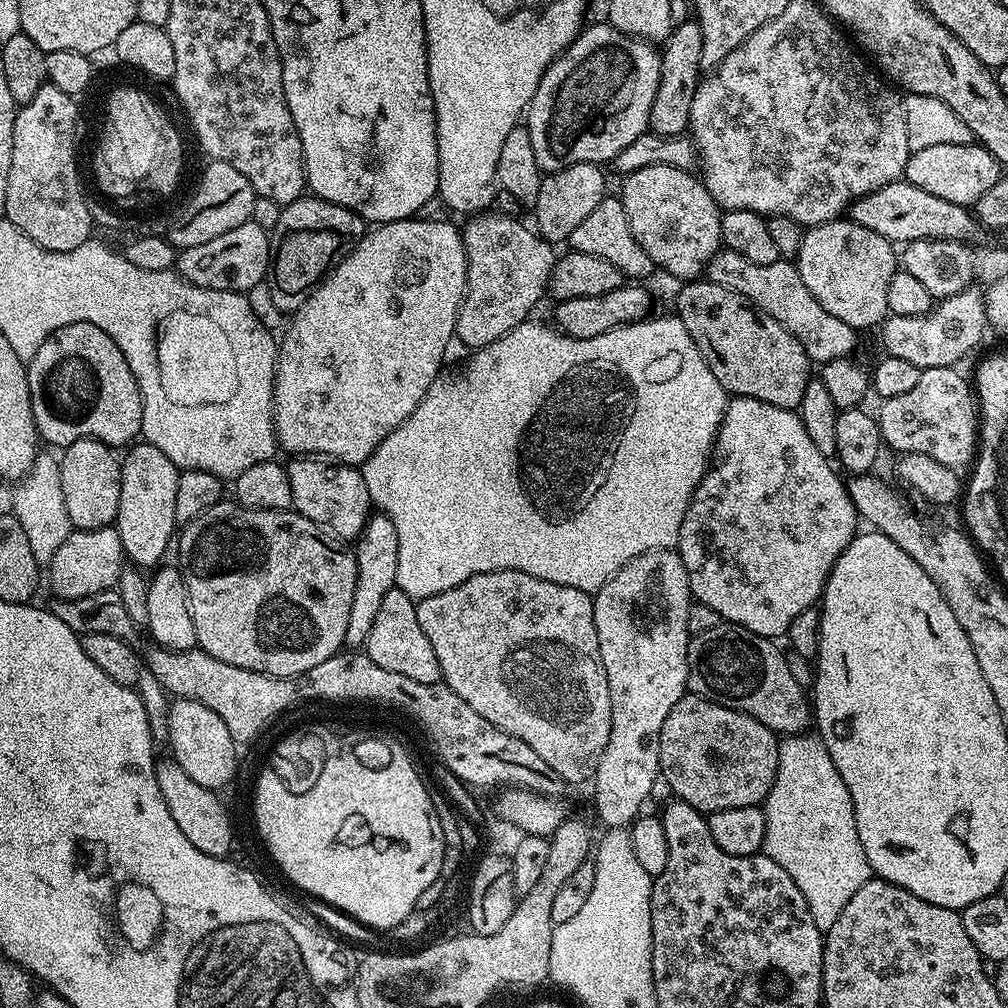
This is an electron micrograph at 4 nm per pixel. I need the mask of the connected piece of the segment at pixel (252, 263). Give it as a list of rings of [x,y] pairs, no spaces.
[[[248,220],[242,226],[234,226],[234,230],[226,234],[218,234],[218,238],[210,238],[210,242],[202,242],[202,246],[183,249],[176,257],[175,271],[194,286],[247,294],[252,287],[265,282],[271,267],[269,229]]]

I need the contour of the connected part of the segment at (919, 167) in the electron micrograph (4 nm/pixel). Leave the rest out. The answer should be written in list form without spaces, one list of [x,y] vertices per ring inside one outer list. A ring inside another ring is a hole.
[[[942,142],[942,146],[926,146],[922,150],[912,152],[904,167],[903,179],[918,186],[918,190],[926,190],[928,193],[934,194],[934,198],[946,198],[946,202],[972,206],[975,205],[978,198],[982,198],[982,194],[986,194],[986,190],[990,190],[990,186],[994,186],[994,182],[1000,180],[1001,175],[1002,165],[991,156],[983,144],[979,142],[971,144]]]

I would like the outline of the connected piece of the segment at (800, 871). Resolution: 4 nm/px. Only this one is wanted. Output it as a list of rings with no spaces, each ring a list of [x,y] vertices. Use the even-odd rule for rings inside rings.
[[[808,735],[784,736],[780,740],[774,786],[762,805],[766,818],[762,852],[778,862],[778,866],[782,866],[790,878],[794,878],[794,886],[798,886],[798,890],[802,890],[802,898],[806,898],[814,926],[818,926],[823,934],[830,930],[830,926],[834,926],[838,914],[842,914],[842,909],[846,907],[846,902],[850,902],[850,898],[862,890],[867,880],[873,879],[874,873],[866,858],[866,850],[862,850],[862,842],[858,838],[850,790],[846,790],[846,782],[842,782],[842,774],[838,774],[834,758],[830,758],[830,750],[826,750],[823,740],[819,735]]]

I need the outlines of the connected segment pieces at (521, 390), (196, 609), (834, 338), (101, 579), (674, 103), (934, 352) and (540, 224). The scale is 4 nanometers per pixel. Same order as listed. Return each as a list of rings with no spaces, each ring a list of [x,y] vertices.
[[[675,314],[655,316],[642,319],[636,324],[623,324],[622,327],[610,330],[606,334],[598,334],[594,338],[586,338],[585,340],[576,340],[572,336],[564,335],[555,327],[549,326],[547,328],[546,325],[539,324],[536,318],[529,318],[522,321],[518,326],[514,326],[514,330],[510,330],[502,338],[498,338],[498,342],[490,342],[490,346],[475,349],[469,355],[472,357],[465,362],[464,369],[457,376],[446,377],[447,375],[445,375],[432,383],[430,390],[426,390],[420,405],[414,410],[414,414],[410,414],[410,418],[406,418],[406,422],[402,422],[402,426],[398,426],[398,430],[391,432],[380,443],[378,450],[374,450],[374,454],[370,454],[370,458],[366,458],[366,462],[360,468],[362,478],[366,482],[366,490],[370,490],[373,505],[383,515],[388,516],[390,522],[394,522],[394,530],[398,530],[397,588],[401,588],[411,600],[419,602],[438,594],[442,590],[450,590],[454,586],[466,582],[466,578],[474,578],[474,574],[486,574],[494,570],[522,570],[526,574],[534,574],[534,578],[546,578],[546,582],[558,582],[558,586],[574,586],[574,590],[595,594],[606,581],[614,578],[614,574],[618,574],[618,570],[622,570],[622,566],[626,566],[626,562],[638,558],[638,554],[646,554],[650,550],[658,550],[659,548],[675,549],[679,545],[682,518],[686,518],[686,510],[690,506],[694,490],[698,486],[698,482],[702,482],[705,472],[710,467],[710,461],[713,457],[712,446],[716,442],[716,435],[720,429],[720,423],[724,417],[730,396],[729,393],[724,391],[723,386],[718,382],[718,378],[714,378],[714,370],[710,370],[710,366],[706,366],[706,358],[702,358],[698,346],[694,346],[694,338],[690,338],[690,334],[686,334],[686,326],[682,326],[680,317]]]
[[[225,498],[220,503],[210,506],[210,510],[198,514],[198,518],[183,525],[178,536],[178,544],[179,540],[180,552],[185,556],[182,571],[188,591],[190,618],[194,618],[196,643],[206,654],[222,662],[230,662],[230,666],[242,666],[246,670],[265,672],[267,676],[291,678],[301,676],[306,670],[314,670],[314,666],[326,662],[326,658],[335,656],[345,647],[346,621],[350,618],[350,602],[354,602],[356,589],[356,553],[345,541],[337,540],[331,532],[326,532],[314,522],[310,522],[310,518],[300,515],[295,510],[283,512],[258,510],[256,512],[252,508],[243,508],[240,504]]]
[[[721,250],[709,262],[706,278],[718,286],[726,286],[742,294],[757,308],[770,314],[770,318],[777,320],[790,334],[794,334],[794,338],[798,338],[798,342],[802,342],[809,361],[821,365],[851,357],[855,353],[852,351],[856,348],[857,329],[846,326],[842,318],[834,318],[834,314],[824,309],[822,302],[806,290],[806,282],[802,282],[802,274],[798,274],[793,261],[781,258],[766,266],[758,266],[758,262],[742,258],[742,254]]]
[[[115,527],[81,528],[68,535],[66,542],[58,546],[58,554],[54,554],[52,561],[46,565],[46,584],[56,591],[59,599],[86,598],[86,594],[113,591],[124,567],[126,557],[122,538],[118,538]]]
[[[689,18],[675,25],[660,52],[660,81],[654,106],[650,106],[649,129],[659,136],[682,136],[689,131],[690,105],[702,79],[702,30],[695,19]]]
[[[973,286],[954,294],[950,298],[933,303],[932,309],[921,316],[889,315],[884,323],[879,325],[880,340],[884,343],[883,351],[894,358],[903,358],[905,362],[914,362],[921,370],[926,368],[951,368],[959,365],[959,360],[967,352],[972,352],[980,344],[984,332],[988,328],[988,315],[984,305],[984,292]]]
[[[575,164],[557,172],[547,173],[541,179],[534,205],[535,231],[549,242],[567,241],[568,236],[574,234],[574,229],[594,211],[594,206],[598,206],[598,202],[604,200],[604,171],[599,164]]]

